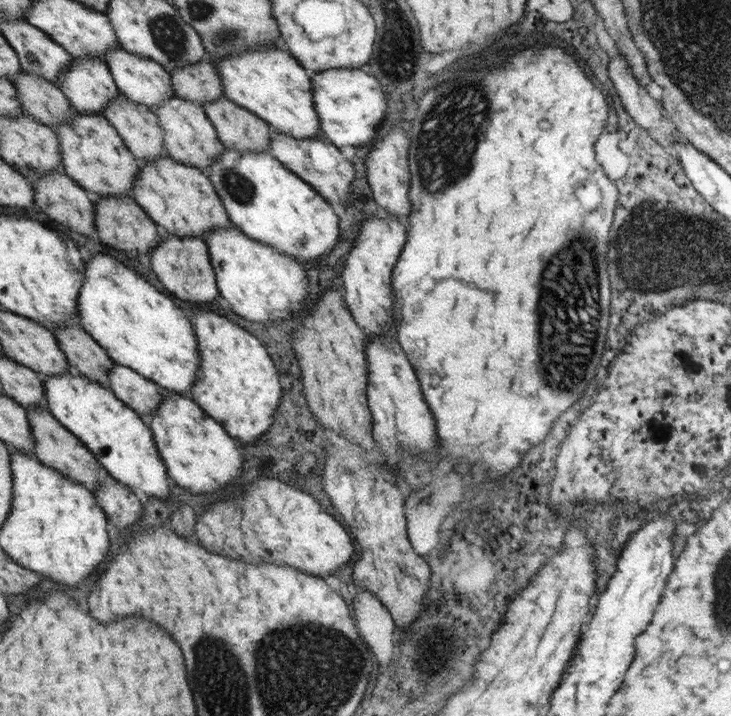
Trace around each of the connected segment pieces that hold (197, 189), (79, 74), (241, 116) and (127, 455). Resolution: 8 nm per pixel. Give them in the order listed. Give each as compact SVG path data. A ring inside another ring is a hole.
M173 155L144 164L132 194L169 234L182 238L200 236L208 240L215 230L235 226L224 199L207 172L197 166L178 162Z
M98 56L75 58L59 86L84 114L105 114L122 93L111 66Z
M226 95L220 100L209 102L205 109L217 126L227 148L235 148L246 153L271 151L271 124L254 111L240 106Z
M74 368L66 374L43 375L47 388L48 408L93 450L110 472L110 476L129 486L134 492L166 499L173 490L171 474L159 449L150 422L140 416L116 391L97 379L81 374Z

